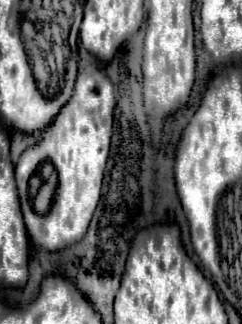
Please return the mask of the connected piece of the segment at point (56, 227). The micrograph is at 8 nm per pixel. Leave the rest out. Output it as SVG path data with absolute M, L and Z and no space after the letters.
M80 59L80 73L76 79L72 99L60 111L60 117L56 117L56 121L52 123L52 129L44 129L40 143L26 149L16 165L20 207L24 213L28 235L32 237L36 245L40 245L46 251L62 251L82 241L82 237L86 235L88 223L100 199L104 167L110 153L110 139L112 139L112 129L114 129L114 117L112 117L114 105L116 105L116 97L114 97L114 87L110 79L104 75L104 71L98 67L94 59L90 61Z

